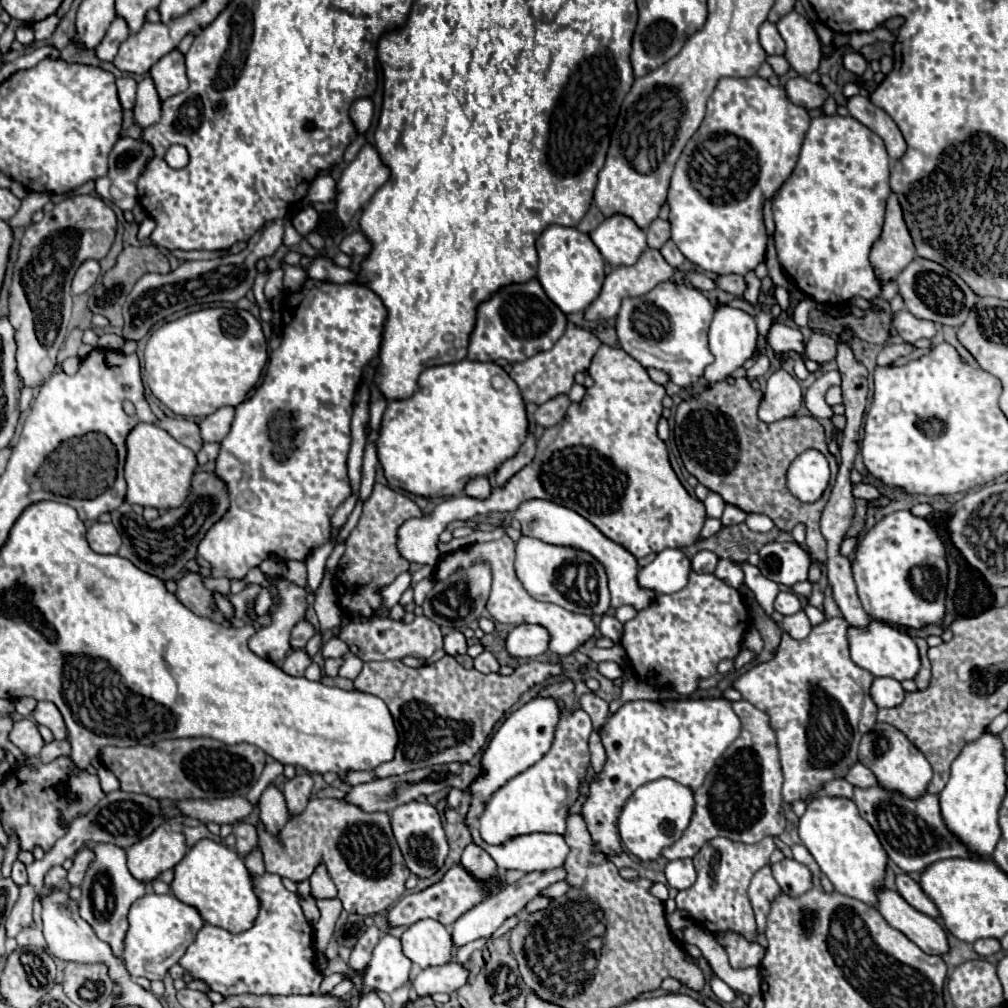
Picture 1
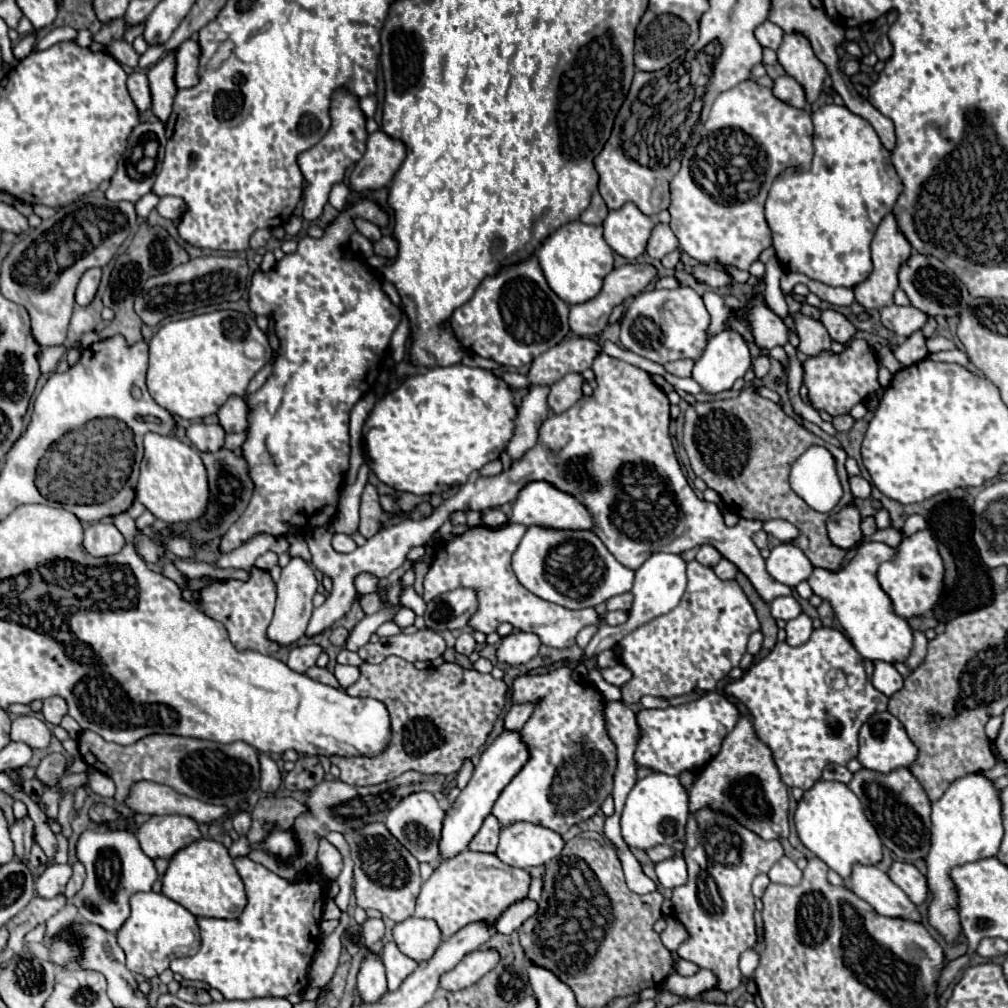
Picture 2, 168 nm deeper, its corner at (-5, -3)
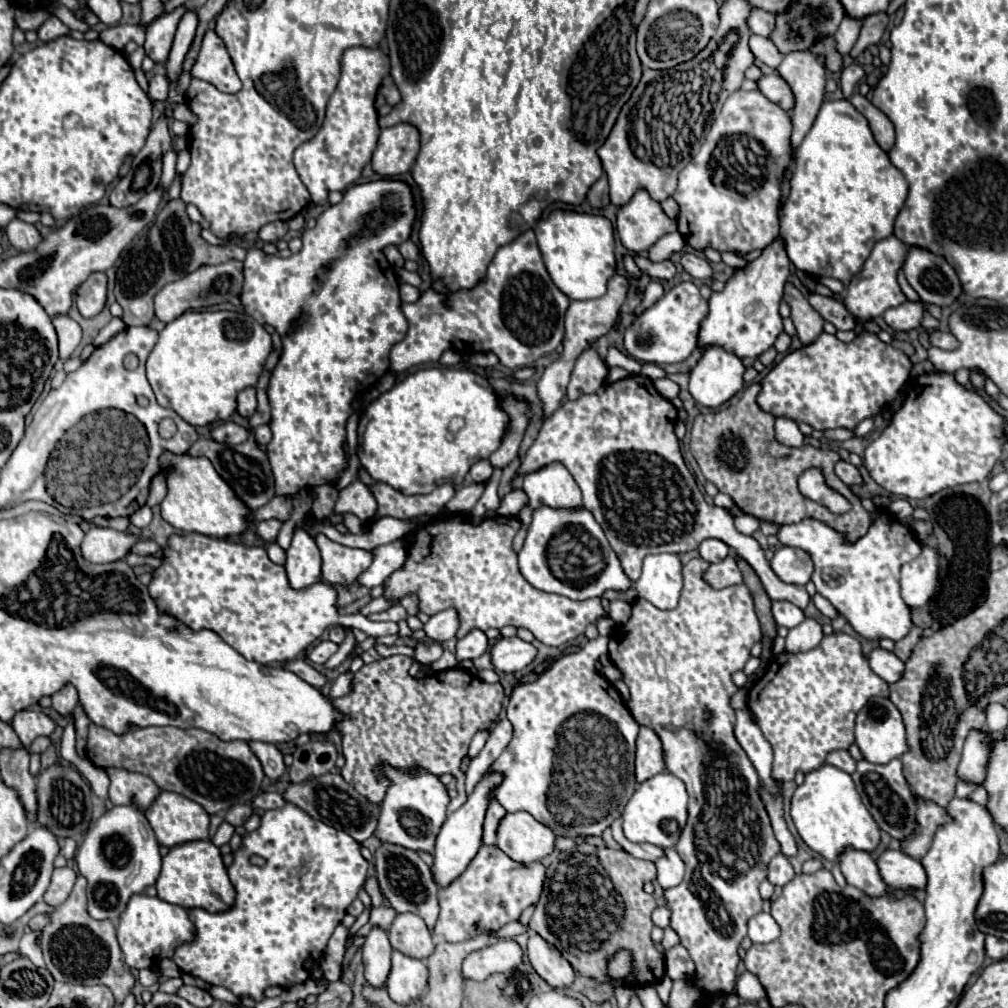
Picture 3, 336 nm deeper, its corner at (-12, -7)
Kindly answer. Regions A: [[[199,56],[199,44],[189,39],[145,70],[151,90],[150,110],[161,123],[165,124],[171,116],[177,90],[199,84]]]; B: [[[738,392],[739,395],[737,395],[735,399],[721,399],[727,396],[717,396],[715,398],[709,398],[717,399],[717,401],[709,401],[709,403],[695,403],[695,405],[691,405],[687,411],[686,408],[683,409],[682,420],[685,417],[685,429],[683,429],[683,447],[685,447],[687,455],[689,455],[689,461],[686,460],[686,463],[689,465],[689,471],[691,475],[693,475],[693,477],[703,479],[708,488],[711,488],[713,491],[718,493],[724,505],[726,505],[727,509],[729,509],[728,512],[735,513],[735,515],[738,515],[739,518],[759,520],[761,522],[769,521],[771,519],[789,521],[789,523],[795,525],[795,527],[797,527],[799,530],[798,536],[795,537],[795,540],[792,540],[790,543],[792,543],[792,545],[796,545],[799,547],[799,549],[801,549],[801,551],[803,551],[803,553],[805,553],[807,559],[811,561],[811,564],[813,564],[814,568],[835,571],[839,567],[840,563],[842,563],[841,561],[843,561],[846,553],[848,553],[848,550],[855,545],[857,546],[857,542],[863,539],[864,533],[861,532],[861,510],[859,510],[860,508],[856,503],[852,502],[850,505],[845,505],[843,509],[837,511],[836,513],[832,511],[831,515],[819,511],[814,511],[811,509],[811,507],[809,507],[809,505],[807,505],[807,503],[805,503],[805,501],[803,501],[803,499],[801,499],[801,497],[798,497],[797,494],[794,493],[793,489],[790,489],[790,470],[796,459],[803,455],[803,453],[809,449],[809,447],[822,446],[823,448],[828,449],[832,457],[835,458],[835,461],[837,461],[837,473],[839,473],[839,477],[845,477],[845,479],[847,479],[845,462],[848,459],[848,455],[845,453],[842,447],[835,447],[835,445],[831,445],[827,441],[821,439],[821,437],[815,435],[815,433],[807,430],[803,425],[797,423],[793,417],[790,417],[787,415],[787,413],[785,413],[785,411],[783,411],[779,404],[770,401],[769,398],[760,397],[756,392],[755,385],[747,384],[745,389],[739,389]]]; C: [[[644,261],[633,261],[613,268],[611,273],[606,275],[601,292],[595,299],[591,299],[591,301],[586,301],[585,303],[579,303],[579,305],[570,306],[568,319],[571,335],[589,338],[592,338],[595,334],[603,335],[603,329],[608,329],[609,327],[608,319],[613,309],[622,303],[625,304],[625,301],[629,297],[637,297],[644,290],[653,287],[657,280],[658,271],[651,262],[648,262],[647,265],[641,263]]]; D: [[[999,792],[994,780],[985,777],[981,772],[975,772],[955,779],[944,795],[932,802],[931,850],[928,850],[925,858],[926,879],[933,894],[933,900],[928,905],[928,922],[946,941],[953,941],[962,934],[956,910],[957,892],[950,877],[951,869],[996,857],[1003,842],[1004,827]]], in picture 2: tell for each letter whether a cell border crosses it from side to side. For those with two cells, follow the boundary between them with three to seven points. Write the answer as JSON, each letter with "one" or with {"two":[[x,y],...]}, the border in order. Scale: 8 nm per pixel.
{"A":{"two":[[174,52],[173,80],[177,89]]},"B":{"two":[[829,515],[825,521],[829,540],[834,545],[847,550]]},"C":"one","D":"one"}

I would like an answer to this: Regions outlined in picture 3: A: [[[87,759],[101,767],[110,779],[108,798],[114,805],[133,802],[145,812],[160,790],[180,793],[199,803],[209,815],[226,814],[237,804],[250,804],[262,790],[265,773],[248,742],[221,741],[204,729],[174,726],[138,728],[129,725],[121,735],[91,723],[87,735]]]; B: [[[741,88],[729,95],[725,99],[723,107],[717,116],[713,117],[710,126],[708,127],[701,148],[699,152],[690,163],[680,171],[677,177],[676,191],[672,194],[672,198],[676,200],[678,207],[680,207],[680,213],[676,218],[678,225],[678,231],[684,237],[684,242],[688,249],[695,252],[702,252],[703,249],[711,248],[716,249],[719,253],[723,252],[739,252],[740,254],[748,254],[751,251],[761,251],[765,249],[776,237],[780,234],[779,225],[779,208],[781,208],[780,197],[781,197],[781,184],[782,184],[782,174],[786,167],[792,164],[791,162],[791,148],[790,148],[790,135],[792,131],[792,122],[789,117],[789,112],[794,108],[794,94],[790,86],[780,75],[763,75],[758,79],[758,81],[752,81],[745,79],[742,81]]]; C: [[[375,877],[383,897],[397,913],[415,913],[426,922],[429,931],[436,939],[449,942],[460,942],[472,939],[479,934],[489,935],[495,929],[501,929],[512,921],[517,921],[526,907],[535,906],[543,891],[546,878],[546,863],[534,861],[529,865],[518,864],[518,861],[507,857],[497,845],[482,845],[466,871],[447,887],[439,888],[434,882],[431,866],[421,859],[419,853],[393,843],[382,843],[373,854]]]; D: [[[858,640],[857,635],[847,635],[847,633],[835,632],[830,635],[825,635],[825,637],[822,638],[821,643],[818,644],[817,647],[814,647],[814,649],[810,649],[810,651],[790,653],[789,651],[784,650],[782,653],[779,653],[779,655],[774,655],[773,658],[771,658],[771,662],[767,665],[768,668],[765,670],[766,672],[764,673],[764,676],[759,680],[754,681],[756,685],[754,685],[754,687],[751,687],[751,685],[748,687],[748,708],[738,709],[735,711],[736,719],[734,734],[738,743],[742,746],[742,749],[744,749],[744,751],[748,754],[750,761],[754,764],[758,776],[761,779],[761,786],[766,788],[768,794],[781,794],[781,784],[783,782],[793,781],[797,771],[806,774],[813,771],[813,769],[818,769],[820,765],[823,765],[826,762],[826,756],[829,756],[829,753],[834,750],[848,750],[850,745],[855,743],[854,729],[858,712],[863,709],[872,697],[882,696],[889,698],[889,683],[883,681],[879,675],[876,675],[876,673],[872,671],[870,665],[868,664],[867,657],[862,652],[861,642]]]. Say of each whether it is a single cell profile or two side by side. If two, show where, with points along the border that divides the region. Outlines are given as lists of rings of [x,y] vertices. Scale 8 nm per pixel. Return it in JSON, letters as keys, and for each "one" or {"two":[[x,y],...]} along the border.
{"A":{"two":[[103,769],[112,766],[141,772],[161,789]]},"B":{"two":[[756,81],[757,88],[768,99],[788,112]]},"C":{"two":[[439,888],[436,893],[438,914],[432,933]]},"D":{"two":[[748,707],[755,723],[772,749],[771,775],[781,783]]}}

